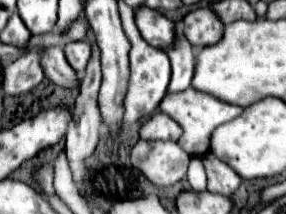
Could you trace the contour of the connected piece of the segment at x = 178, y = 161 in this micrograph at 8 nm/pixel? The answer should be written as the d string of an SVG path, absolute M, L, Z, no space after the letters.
M138 140L130 152L130 162L156 186L172 186L186 178L190 154L176 142Z

